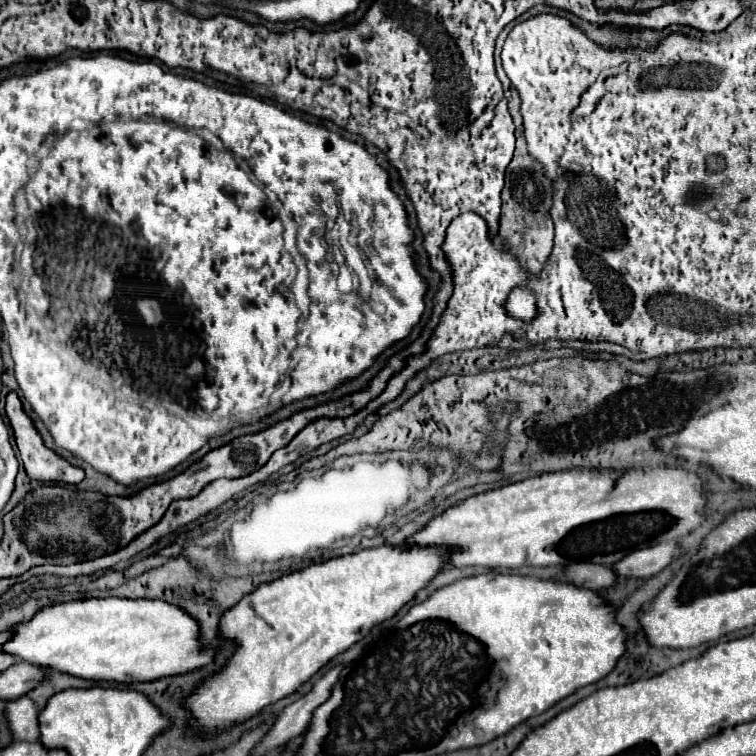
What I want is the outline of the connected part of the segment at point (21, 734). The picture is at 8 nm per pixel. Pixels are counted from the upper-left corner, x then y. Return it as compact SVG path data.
M28 695L16 701L10 701L6 709L8 709L8 721L14 733L14 741L38 741L40 739L40 729L38 729L40 709Z

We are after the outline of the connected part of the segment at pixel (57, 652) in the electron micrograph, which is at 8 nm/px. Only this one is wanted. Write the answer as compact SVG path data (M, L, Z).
M82 599L44 607L32 621L14 627L14 637L4 649L22 661L68 675L138 683L210 665L216 651L202 649L198 633L200 627L194 617L160 599Z

